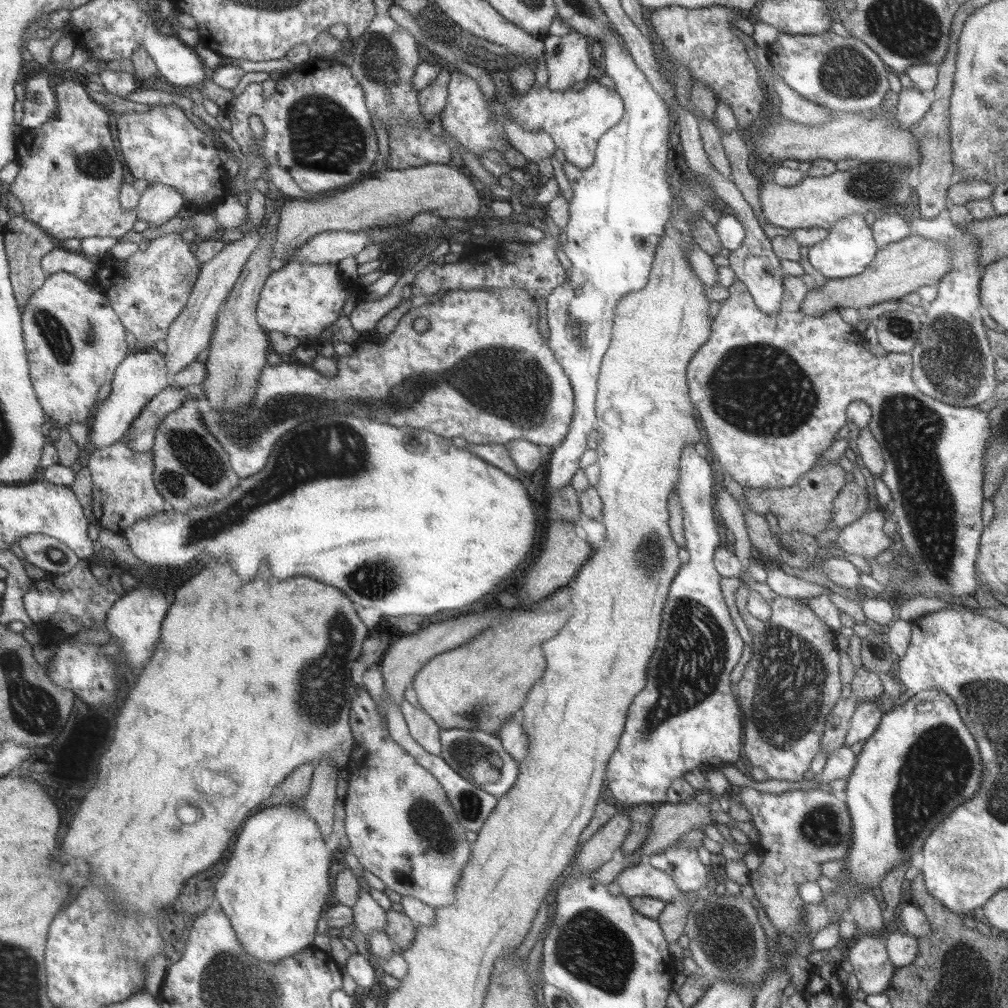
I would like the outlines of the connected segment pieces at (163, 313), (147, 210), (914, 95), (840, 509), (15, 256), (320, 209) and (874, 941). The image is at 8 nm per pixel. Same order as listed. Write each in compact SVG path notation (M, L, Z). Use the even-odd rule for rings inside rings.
M170 233L149 240L146 251L138 251L130 258L119 260L104 257L98 263L99 268L93 277L97 280L97 288L116 312L120 322L124 323L125 330L134 335L136 341L142 342L146 348L154 347L155 343L165 340L172 322L180 316L188 303L193 284L200 272L200 260L191 244L180 236L180 233Z
M155 182L139 198L136 208L138 220L146 220L149 226L156 228L172 220L182 210L184 197L171 186Z
M915 86L903 88L899 92L895 120L903 130L912 130L926 116L931 105L930 94L918 90Z
M854 479L848 482L833 502L830 528L848 526L873 507L867 492Z
M20 214L14 215L13 219L6 224L8 231L6 233L6 252L8 252L8 260L10 260L10 268L12 268L12 284L17 291L18 301L24 305L28 303L30 296L38 290L47 276L41 267L41 258L60 243L49 235L40 226L30 222Z
M428 164L420 167L410 167L400 170L390 170L388 174L378 172L362 179L362 182L346 188L340 193L333 192L322 199L313 200L306 198L294 198L286 201L281 209L280 222L275 230L275 237L271 244L271 270L282 267L311 237L326 231L358 232L366 231L368 228L395 226L409 221L418 214L438 215L442 218L468 218L477 214L482 198L479 191L471 183L464 170L454 164Z
M864 936L849 948L847 960L866 994L882 994L888 990L896 967L884 946L885 939Z

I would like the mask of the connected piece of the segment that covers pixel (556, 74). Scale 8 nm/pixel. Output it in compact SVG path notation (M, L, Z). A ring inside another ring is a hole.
M570 31L563 36L546 35L545 43L546 68L548 80L545 84L550 90L568 91L574 82L588 80L592 58L588 52L588 38L580 31Z

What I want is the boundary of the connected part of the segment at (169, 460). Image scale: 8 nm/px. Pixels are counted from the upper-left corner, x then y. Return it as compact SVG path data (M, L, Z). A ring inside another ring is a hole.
M186 399L180 408L160 422L155 433L155 444L150 450L155 461L153 481L156 490L174 510L181 512L227 498L242 481L233 469L225 447L203 423L204 408L200 400Z

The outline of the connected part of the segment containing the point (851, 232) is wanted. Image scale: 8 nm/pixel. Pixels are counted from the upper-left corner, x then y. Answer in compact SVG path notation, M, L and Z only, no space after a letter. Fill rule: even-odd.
M851 214L829 228L828 236L818 244L809 247L807 268L815 275L822 274L826 279L853 277L865 272L877 254L877 242L873 239L873 230L861 214Z

